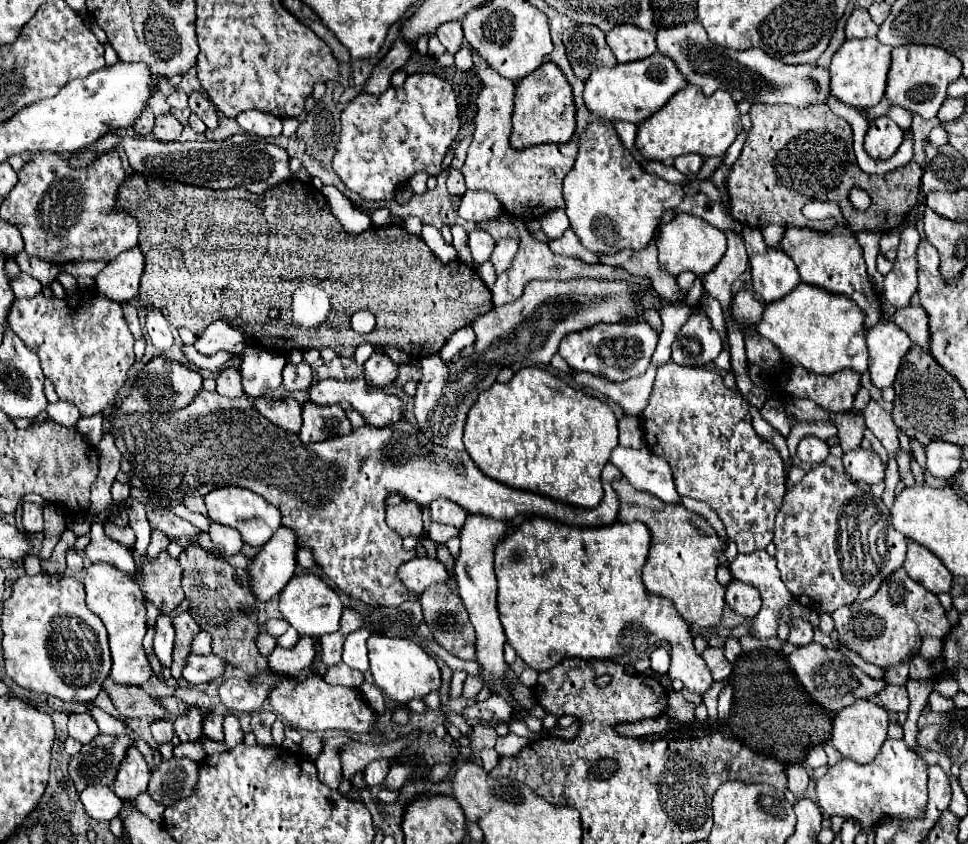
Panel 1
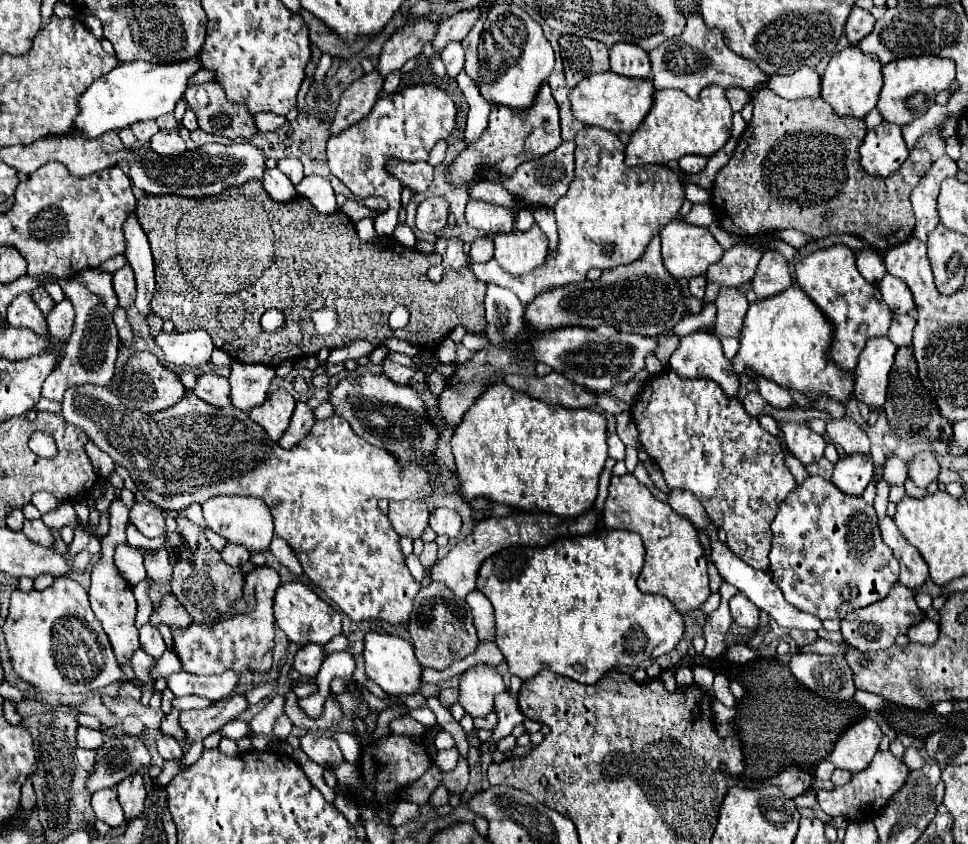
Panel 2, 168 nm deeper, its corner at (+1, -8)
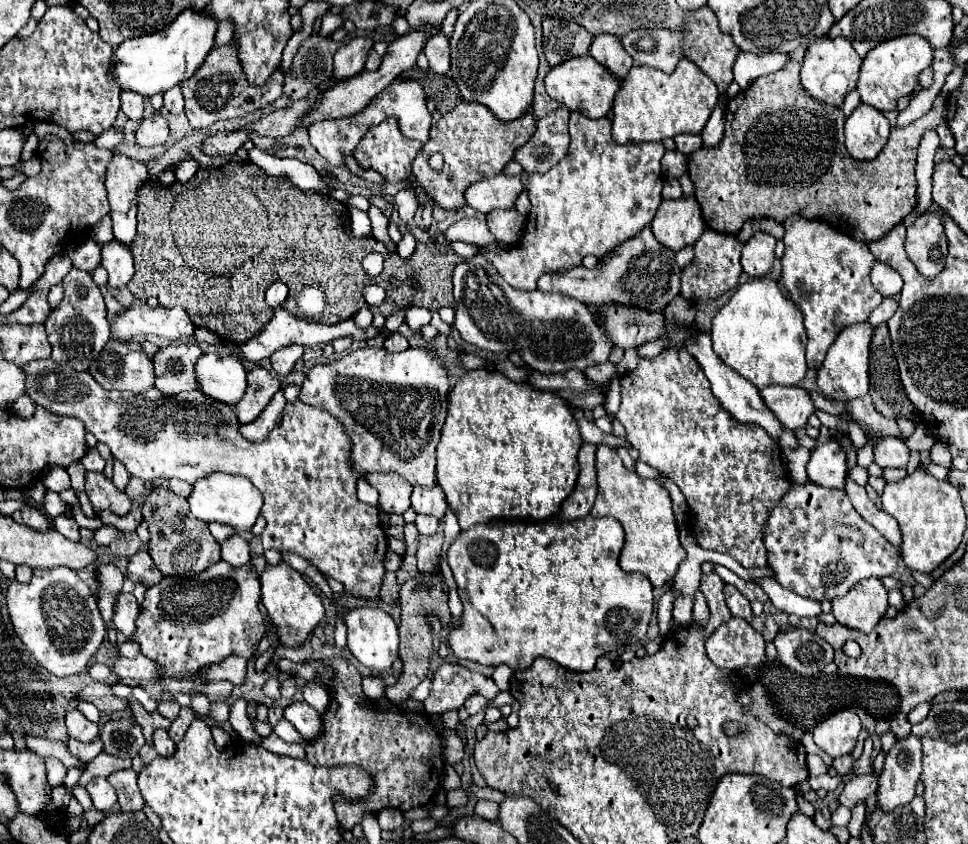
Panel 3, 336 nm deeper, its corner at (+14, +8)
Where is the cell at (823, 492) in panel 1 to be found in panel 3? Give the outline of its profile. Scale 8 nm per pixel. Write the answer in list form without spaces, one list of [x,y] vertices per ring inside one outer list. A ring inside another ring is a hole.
[[[806,482],[806,486],[792,484],[764,526],[764,544],[768,550],[768,564],[776,574],[776,582],[818,602],[840,596],[844,590],[852,588],[852,584],[858,584],[864,578],[892,576],[900,558],[898,550],[884,536],[880,536],[868,522],[860,520],[860,514],[852,508],[852,504],[848,504],[848,496],[844,496],[842,490],[820,488],[812,482]]]

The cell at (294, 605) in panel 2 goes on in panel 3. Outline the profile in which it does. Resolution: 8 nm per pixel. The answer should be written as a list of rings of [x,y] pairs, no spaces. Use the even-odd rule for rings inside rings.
[[[288,564],[266,566],[266,570],[260,576],[260,584],[262,584],[260,590],[262,604],[266,606],[266,612],[272,618],[272,622],[278,626],[276,648],[280,646],[302,648],[304,640],[314,632],[314,628],[324,616],[324,606],[320,596],[312,590],[312,586],[304,580],[304,576],[294,568],[290,568]]]

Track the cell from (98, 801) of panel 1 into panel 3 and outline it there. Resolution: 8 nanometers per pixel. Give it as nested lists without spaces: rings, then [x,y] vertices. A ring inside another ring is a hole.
[[[94,778],[92,782],[88,782],[86,786],[94,806],[100,810],[100,812],[110,812],[116,802],[118,802],[118,796],[116,796],[116,790],[112,788],[112,784],[108,782],[108,778]]]

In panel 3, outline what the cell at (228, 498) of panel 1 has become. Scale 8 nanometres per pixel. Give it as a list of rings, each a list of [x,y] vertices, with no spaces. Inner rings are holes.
[[[212,474],[206,476],[204,480],[198,480],[194,484],[194,492],[190,496],[190,512],[210,524],[210,522],[220,522],[232,526],[236,532],[240,530],[250,530],[260,516],[262,508],[262,494],[242,476],[228,476],[228,474]]]

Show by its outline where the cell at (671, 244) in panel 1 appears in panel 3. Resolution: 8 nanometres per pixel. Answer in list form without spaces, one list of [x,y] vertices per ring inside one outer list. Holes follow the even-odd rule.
[[[680,196],[676,200],[664,198],[652,220],[652,232],[656,240],[674,252],[694,244],[704,230],[706,224],[702,210],[694,196]]]

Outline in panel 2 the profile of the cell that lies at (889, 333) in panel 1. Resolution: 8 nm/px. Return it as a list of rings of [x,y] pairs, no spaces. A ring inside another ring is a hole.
[[[887,336],[867,340],[865,350],[855,366],[855,392],[853,396],[871,408],[883,406],[887,398],[889,372],[893,368],[897,346]]]

